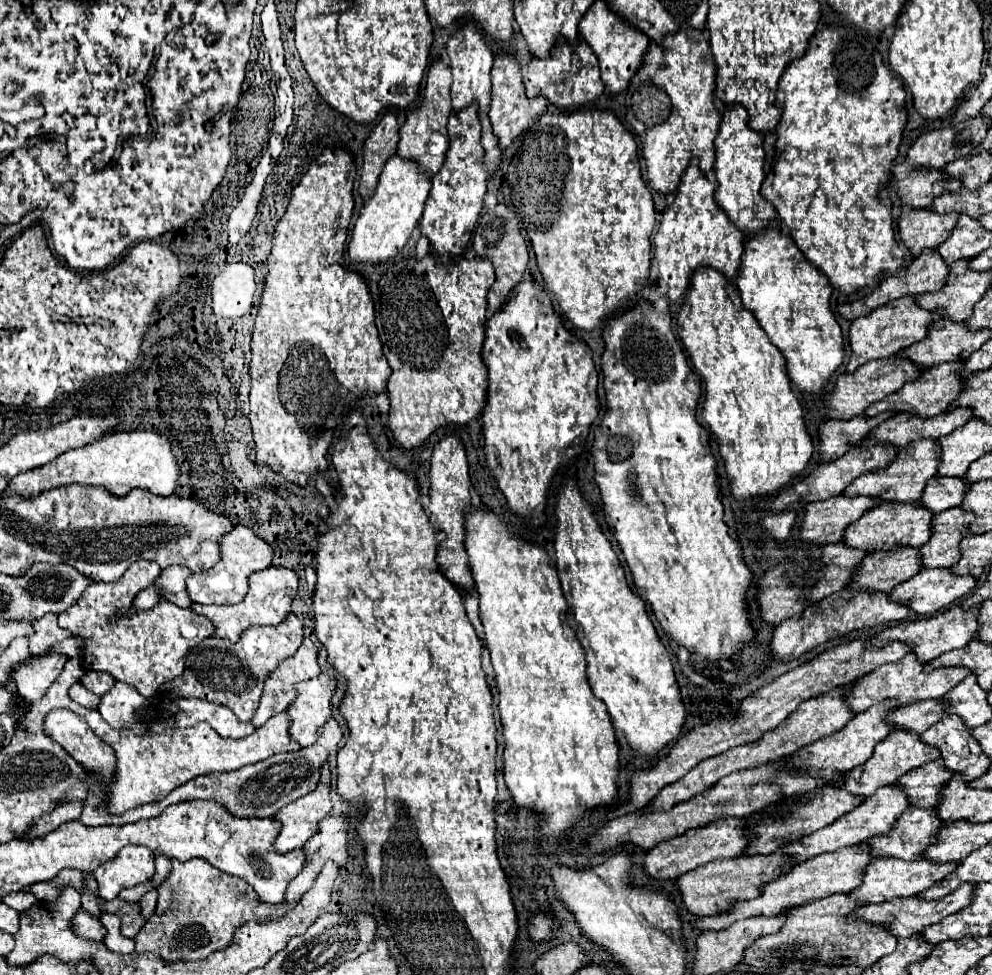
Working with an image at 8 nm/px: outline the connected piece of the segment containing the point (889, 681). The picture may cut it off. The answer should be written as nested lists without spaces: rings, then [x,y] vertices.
[[[909,652],[907,656],[903,656],[899,662],[895,664],[887,664],[881,666],[877,670],[873,670],[871,674],[863,676],[849,692],[849,704],[855,712],[863,712],[867,710],[873,702],[881,702],[881,700],[893,700],[897,706],[915,702],[915,700],[927,700],[927,698],[941,698],[945,696],[949,690],[953,690],[963,678],[967,678],[971,674],[969,668],[965,666],[955,666],[955,668],[935,668],[931,672],[925,670],[923,662],[917,662],[917,656],[913,652]]]

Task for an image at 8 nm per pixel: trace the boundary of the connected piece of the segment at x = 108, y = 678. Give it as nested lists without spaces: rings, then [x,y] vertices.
[[[89,670],[89,672],[85,672],[85,676],[81,678],[81,684],[87,686],[87,690],[91,690],[91,692],[97,694],[97,696],[107,694],[107,692],[113,688],[115,682],[117,682],[117,680],[115,680],[111,674],[107,674],[107,672],[97,672],[97,670]]]

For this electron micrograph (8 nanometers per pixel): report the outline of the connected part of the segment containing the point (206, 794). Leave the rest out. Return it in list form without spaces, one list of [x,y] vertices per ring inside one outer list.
[[[331,718],[323,726],[323,732],[321,732],[319,740],[313,746],[309,746],[309,748],[301,748],[297,752],[275,754],[275,756],[271,756],[267,760],[261,760],[261,762],[251,764],[251,766],[243,766],[243,768],[239,768],[235,772],[197,776],[197,778],[189,780],[187,784],[179,786],[177,790],[169,792],[163,800],[137,806],[135,810],[129,810],[129,812],[123,812],[123,814],[107,814],[107,812],[99,810],[93,802],[87,802],[83,806],[83,812],[81,812],[79,820],[85,826],[129,824],[129,822],[137,822],[137,820],[143,820],[143,818],[153,818],[159,812],[163,812],[167,806],[183,802],[183,800],[213,800],[213,802],[221,804],[223,808],[227,808],[229,814],[239,816],[239,818],[267,818],[267,816],[275,816],[283,806],[287,806],[289,802],[309,794],[317,786],[317,778],[319,778],[317,770],[327,760],[331,750],[341,742],[341,738],[343,738],[343,732],[341,732],[339,724]]]

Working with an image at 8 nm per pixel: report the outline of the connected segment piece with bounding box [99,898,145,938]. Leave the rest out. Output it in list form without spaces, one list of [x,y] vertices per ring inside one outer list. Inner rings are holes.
[[[99,898],[99,908],[103,912],[109,912],[109,914],[115,914],[115,916],[121,918],[123,936],[127,936],[127,938],[135,938],[139,934],[139,930],[143,928],[143,924],[145,924],[145,920],[139,916],[139,906],[137,904],[123,902],[119,898],[109,900],[109,902]]]

